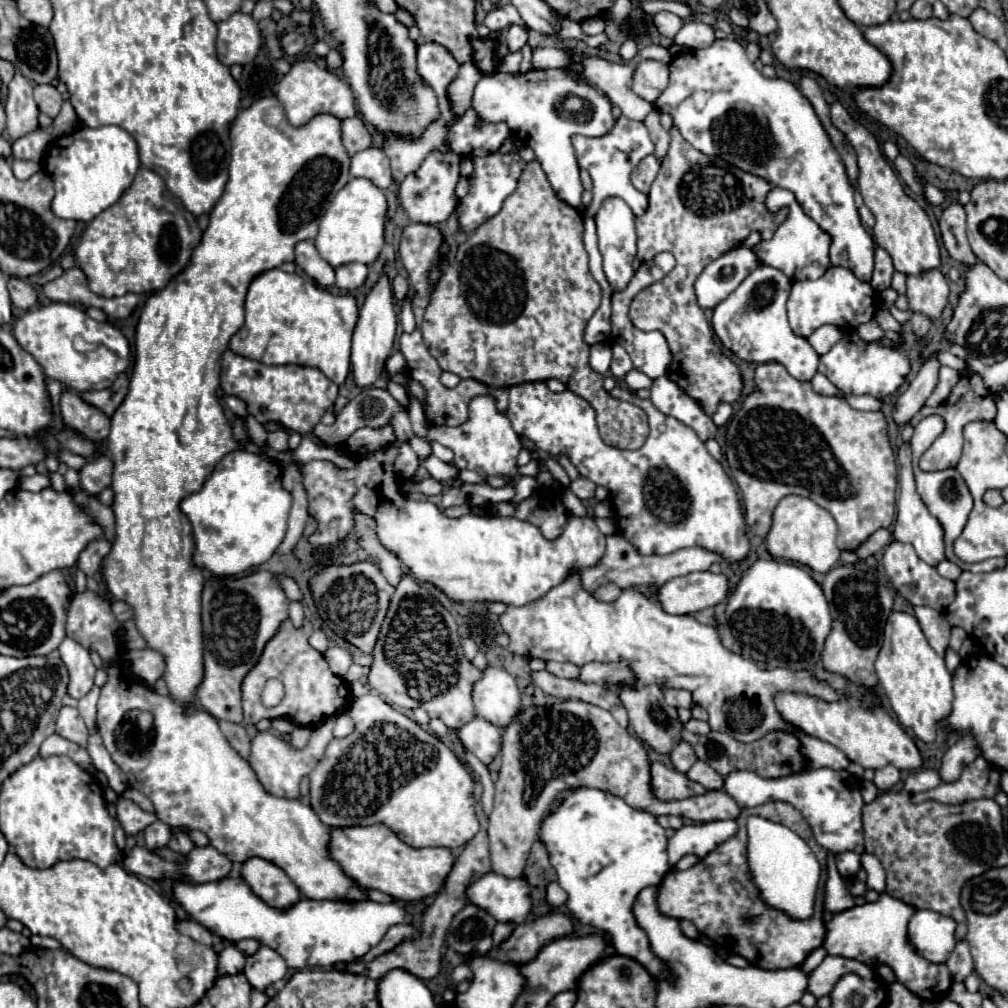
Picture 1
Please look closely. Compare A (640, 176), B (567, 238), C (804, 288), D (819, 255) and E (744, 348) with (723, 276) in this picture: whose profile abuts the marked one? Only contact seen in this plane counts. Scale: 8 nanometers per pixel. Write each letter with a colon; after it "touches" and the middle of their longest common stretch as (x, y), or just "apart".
A: apart
B: apart
C: apart
D: touches (756, 255)
E: touches (736, 288)

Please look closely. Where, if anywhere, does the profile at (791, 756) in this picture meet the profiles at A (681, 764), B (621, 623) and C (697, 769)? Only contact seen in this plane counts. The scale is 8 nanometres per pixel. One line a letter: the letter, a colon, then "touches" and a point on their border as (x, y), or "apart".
A: touches (691, 748)
B: touches (754, 740)
C: touches (711, 767)

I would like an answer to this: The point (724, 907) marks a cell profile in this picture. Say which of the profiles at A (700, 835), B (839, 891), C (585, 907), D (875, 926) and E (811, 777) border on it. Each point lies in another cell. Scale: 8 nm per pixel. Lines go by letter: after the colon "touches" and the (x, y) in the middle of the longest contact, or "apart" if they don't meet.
A: touches (723, 841)
B: touches (825, 881)
C: touches (664, 876)
D: touches (825, 933)
E: touches (799, 812)

